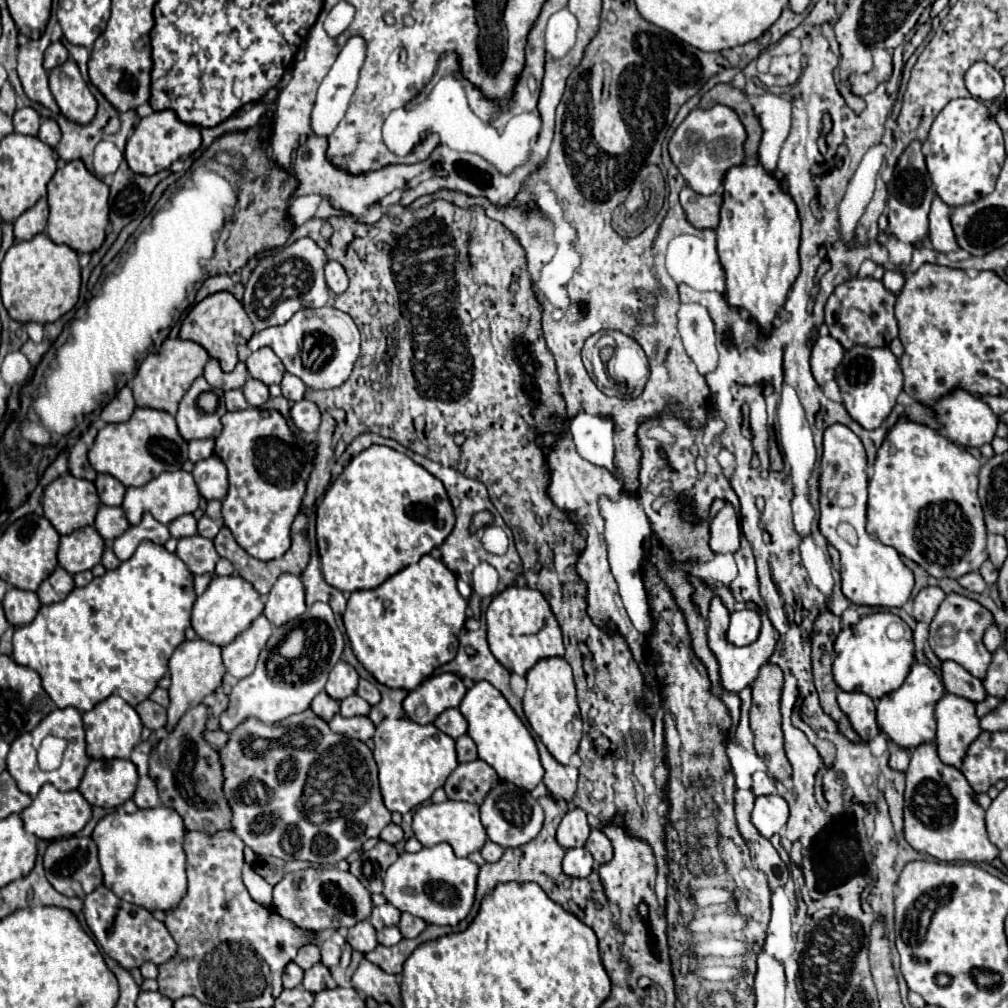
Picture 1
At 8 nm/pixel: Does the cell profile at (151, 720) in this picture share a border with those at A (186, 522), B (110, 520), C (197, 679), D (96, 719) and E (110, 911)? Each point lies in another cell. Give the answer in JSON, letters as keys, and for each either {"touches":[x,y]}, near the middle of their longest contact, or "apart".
{"A":"apart","B":"apart","C":{"touches":[166,719]},"D":{"touches":[139,716]},"E":"apart"}

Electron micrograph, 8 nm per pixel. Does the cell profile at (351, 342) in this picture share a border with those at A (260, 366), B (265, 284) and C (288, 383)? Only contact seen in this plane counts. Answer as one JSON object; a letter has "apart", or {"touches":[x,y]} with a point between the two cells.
{"A":{"touches":[273,353]},"B":{"touches":[289,319]},"C":{"touches":[298,377]}}

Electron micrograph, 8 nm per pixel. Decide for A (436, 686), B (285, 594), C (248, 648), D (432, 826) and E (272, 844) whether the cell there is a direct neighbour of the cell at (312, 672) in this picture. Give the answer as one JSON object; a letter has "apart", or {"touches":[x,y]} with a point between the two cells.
{"A":"apart","B":{"touches":[292,619]},"C":{"touches":[258,658]},"D":"apart","E":{"touches":[249,718]}}

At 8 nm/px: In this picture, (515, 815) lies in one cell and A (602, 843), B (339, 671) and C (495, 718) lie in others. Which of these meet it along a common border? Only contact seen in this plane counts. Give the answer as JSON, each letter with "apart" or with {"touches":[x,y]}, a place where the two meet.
{"A":"apart","B":"apart","C":{"touches":[515,785]}}

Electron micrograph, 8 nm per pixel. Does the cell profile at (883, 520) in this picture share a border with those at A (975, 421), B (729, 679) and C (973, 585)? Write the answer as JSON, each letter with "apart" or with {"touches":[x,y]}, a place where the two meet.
{"A":{"touches":[955,443]},"B":"apart","C":{"touches":[966,573]}}

